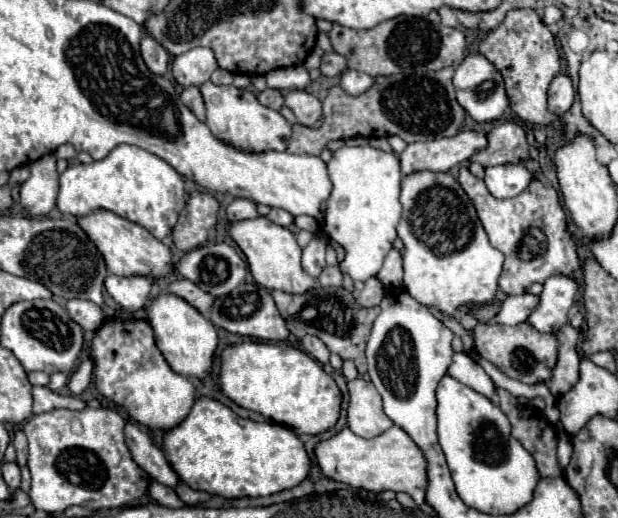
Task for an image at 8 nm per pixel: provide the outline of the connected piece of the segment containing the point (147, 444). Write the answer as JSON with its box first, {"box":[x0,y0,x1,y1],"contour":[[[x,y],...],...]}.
{"box":[125,422,177,488],"contour":[[[127,422],[125,424],[125,442],[133,454],[133,460],[157,482],[175,488],[177,474],[173,472],[171,464],[167,462],[165,454],[153,444],[147,432],[139,430],[137,424]]]}

